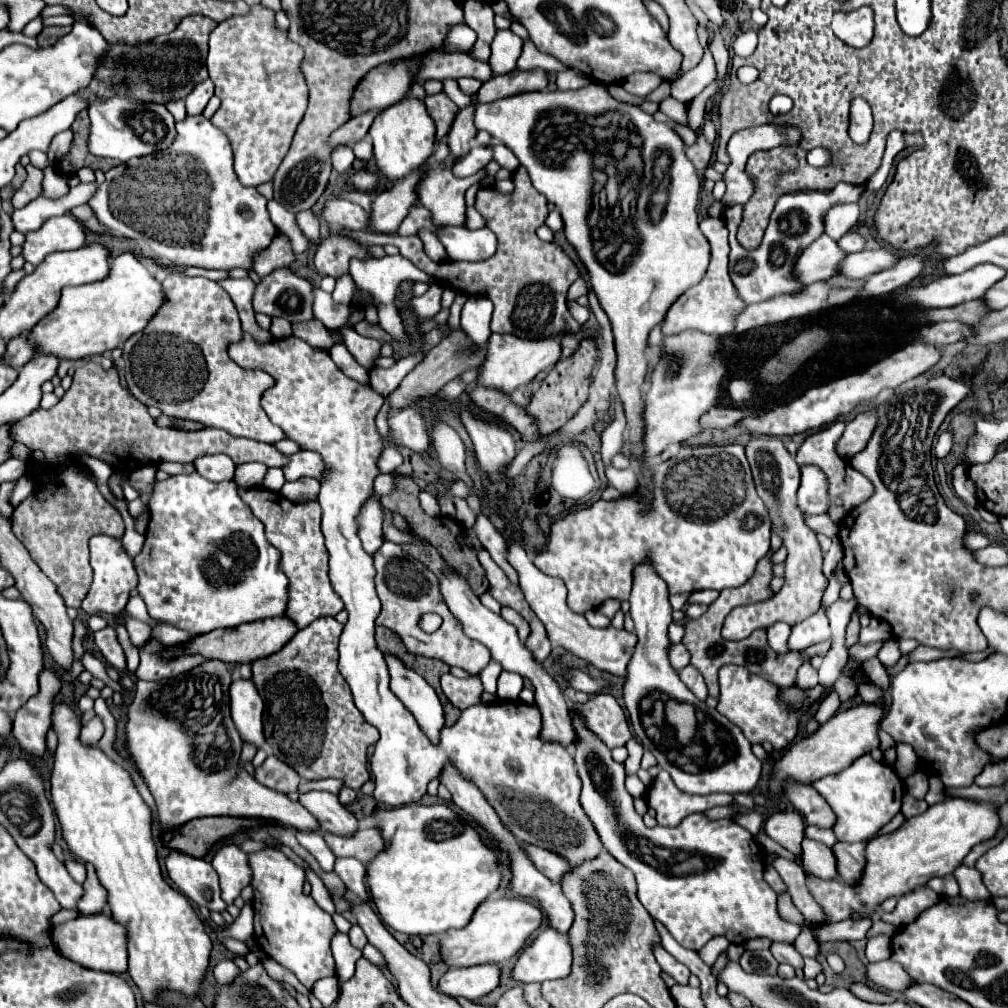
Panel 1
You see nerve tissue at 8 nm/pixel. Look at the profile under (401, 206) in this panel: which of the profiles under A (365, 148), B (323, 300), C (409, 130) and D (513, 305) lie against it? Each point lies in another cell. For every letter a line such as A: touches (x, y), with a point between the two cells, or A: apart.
A: apart
B: apart
C: touches (410, 172)
D: touches (382, 232)

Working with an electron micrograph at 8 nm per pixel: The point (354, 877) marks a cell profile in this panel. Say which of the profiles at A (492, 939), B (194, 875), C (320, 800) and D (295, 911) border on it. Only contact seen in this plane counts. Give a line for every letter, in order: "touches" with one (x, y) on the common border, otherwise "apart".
A: apart
B: apart
C: apart
D: apart

